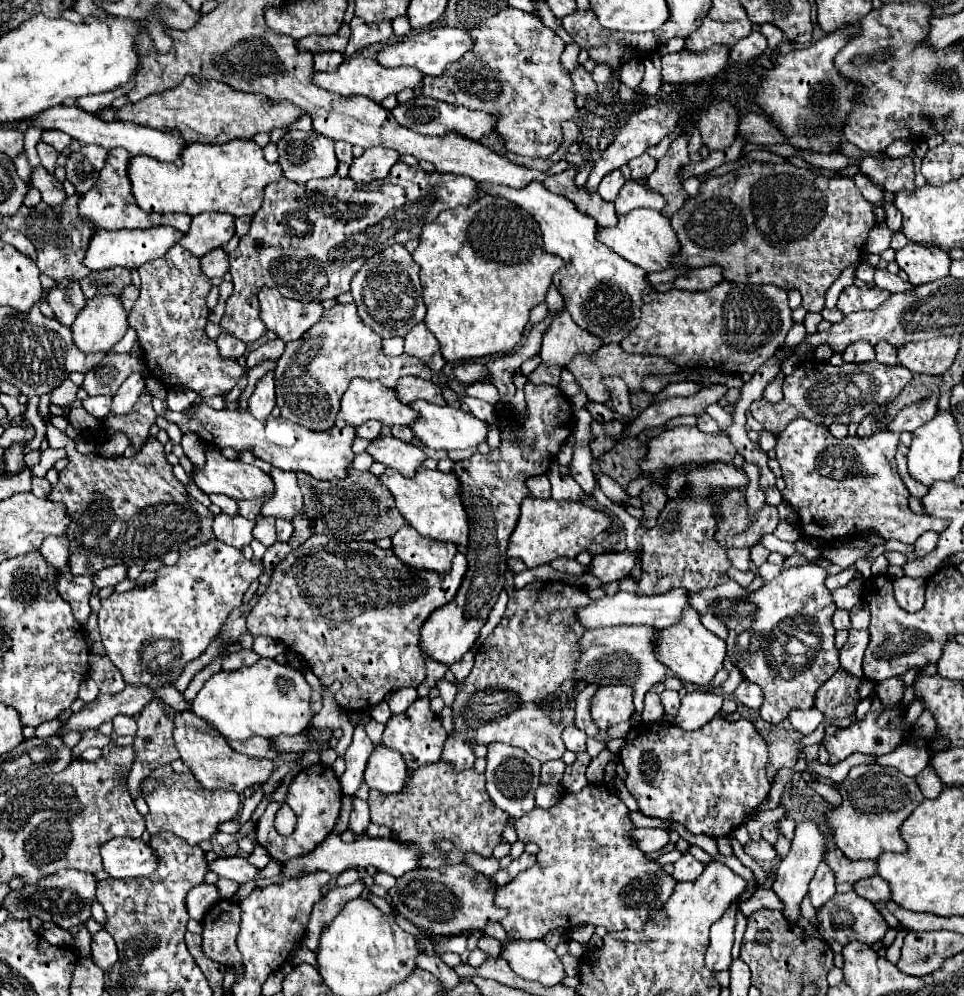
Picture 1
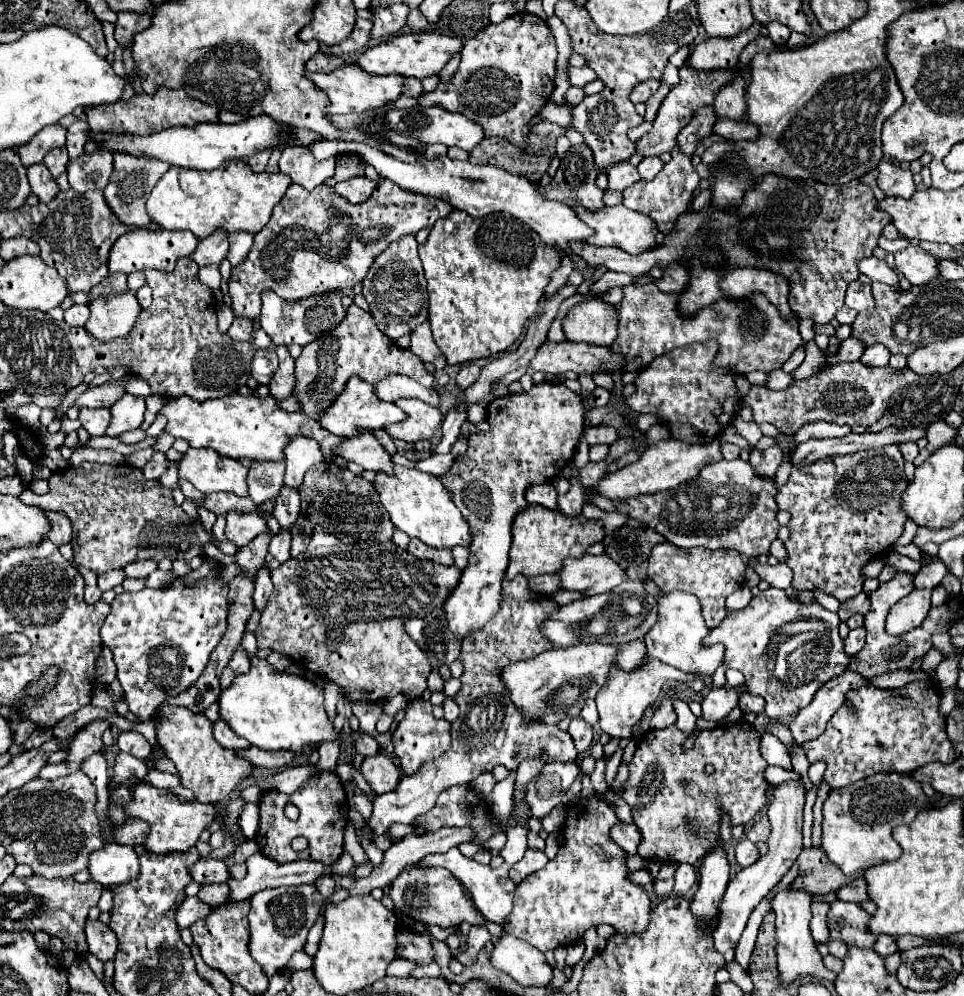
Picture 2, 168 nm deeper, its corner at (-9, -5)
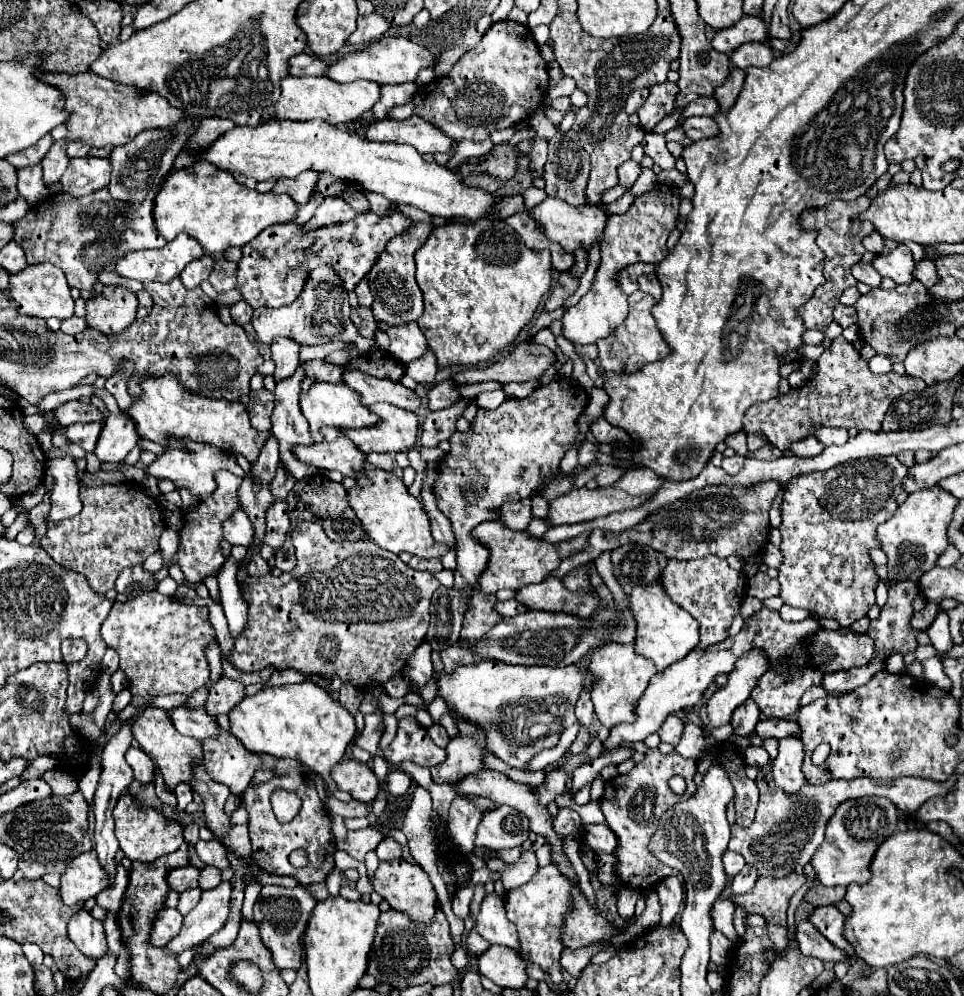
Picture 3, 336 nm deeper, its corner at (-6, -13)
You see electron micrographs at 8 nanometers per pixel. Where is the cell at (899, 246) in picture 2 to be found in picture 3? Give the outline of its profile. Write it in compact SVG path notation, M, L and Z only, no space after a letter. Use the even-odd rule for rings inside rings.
M871 233L871 235L867 235L865 239L863 239L863 247L869 251L869 253L873 253L873 255L877 255L877 253L881 253L883 251L883 237L879 235L879 233Z

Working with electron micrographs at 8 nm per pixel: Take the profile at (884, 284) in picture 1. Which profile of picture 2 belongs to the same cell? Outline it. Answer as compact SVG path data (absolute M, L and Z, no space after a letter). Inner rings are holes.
M868 257L858 263L858 269L860 269L860 273L868 275L872 281L882 281L890 287L900 287L898 275L886 265L886 261L880 261L876 257Z

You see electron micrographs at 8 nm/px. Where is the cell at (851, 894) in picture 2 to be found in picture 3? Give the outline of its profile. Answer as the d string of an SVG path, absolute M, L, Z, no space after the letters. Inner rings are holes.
M815 885L813 889L809 889L803 897L803 901L811 903L813 907L821 907L821 905L831 905L837 903L845 897L845 889L843 887L823 887L823 885Z

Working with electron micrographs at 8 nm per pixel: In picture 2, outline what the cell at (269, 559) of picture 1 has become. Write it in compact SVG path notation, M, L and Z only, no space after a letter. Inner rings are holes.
M282 529L276 537L272 537L270 553L274 555L274 559L278 559L280 563L286 563L286 559L290 559L290 543L292 543L290 531Z

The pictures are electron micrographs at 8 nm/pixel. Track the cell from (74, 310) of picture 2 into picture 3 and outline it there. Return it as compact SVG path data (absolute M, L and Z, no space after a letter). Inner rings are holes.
M69 317L65 321L61 321L61 331L63 333L69 333L69 335L75 335L75 333L81 333L85 329L85 319L83 317Z

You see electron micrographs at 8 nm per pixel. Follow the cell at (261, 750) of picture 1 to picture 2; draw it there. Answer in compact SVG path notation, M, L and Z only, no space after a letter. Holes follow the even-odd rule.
M218 719L218 721L214 723L214 739L216 739L222 747L234 749L234 751L244 751L244 749L250 747L250 743L248 743L246 739L242 739L242 737L234 735L234 731L232 731L222 719Z

